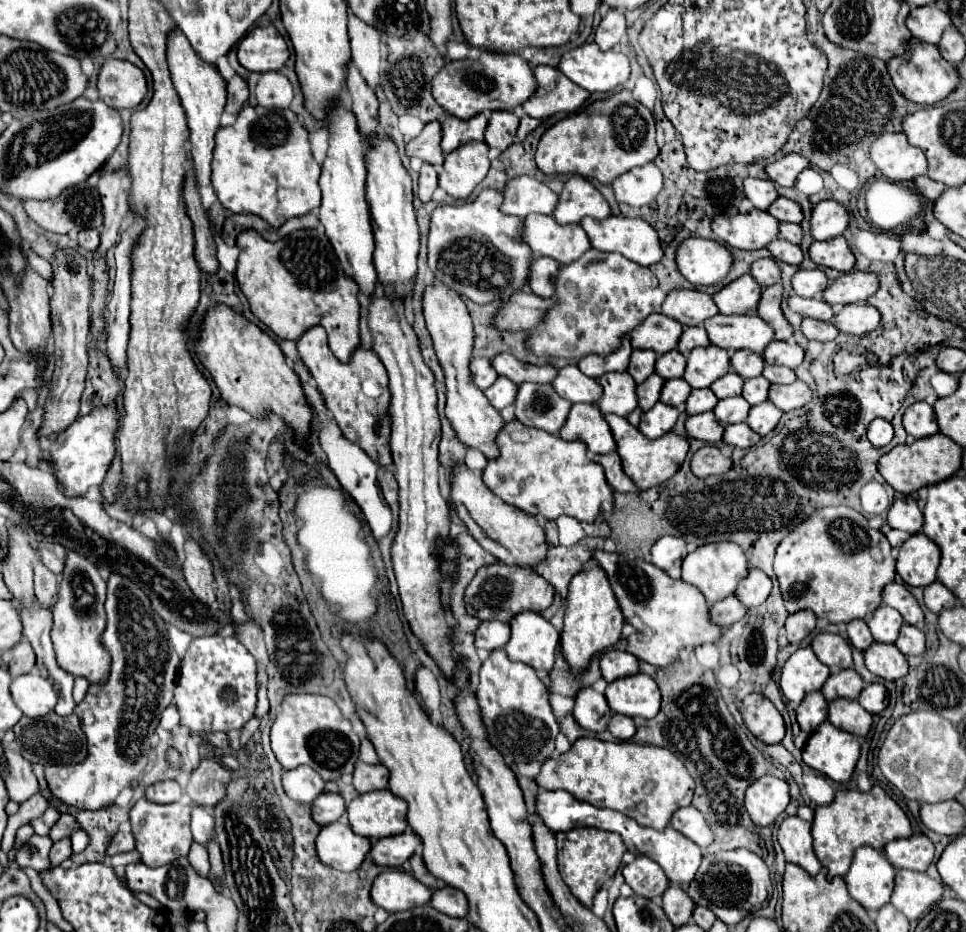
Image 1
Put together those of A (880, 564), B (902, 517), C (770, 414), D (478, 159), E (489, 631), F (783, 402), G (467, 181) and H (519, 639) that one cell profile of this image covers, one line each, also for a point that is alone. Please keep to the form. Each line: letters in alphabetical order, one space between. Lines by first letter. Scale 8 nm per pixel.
A
B
C
D G
E
F
H

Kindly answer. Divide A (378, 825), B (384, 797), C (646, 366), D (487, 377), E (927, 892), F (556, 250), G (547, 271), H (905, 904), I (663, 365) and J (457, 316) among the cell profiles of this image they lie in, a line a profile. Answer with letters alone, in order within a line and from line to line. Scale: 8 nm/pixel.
A B
C
D
E H
F
G
I
J

